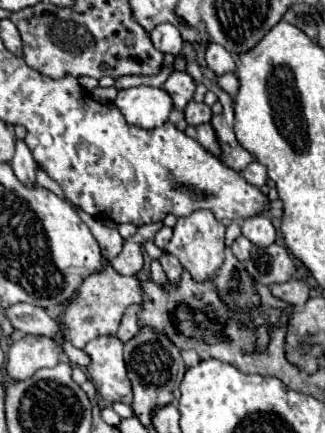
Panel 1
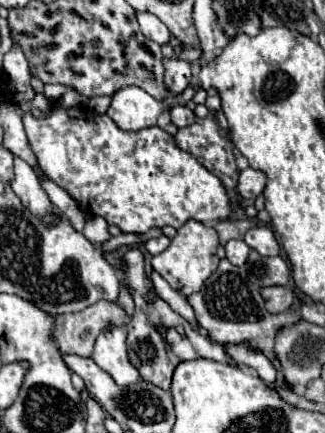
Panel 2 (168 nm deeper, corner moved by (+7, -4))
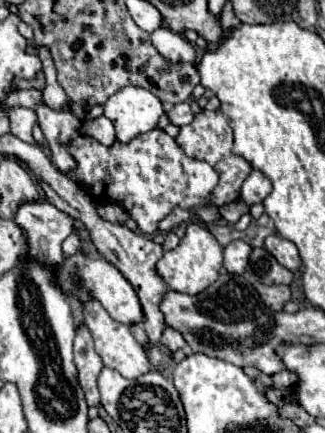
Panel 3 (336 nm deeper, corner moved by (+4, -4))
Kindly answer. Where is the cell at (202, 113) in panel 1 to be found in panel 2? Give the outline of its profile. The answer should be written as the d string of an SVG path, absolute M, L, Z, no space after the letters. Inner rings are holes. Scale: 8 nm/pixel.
M173 107L171 109L171 123L177 127L187 127L195 121L195 113L187 107Z

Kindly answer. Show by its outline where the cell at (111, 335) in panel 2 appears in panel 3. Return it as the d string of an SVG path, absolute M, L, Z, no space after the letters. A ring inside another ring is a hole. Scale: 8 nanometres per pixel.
M90 301L90 303L84 305L84 317L86 317L86 325L88 325L88 329L90 329L92 337L94 337L96 353L100 355L104 367L116 369L126 379L136 379L136 377L140 377L140 375L144 375L146 371L152 369L150 363L146 367L146 361L148 361L146 353L142 349L142 345L136 341L136 337L132 335L130 327L124 325L124 323L114 321L98 301Z

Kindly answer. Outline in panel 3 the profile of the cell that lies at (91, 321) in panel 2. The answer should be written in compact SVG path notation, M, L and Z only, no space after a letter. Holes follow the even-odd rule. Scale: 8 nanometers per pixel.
M86 323L76 327L74 339L74 363L78 369L78 383L86 395L88 405L100 405L100 395L96 387L96 377L104 367L98 353L94 351L94 339L86 327Z

